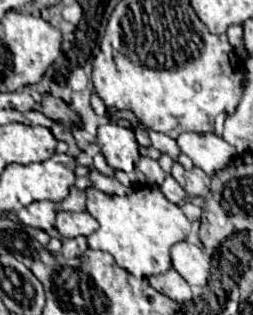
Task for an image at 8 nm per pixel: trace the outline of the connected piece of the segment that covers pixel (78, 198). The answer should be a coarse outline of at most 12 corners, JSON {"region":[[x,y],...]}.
{"region":[[71,187],[61,203],[63,211],[85,211],[87,193]]}

